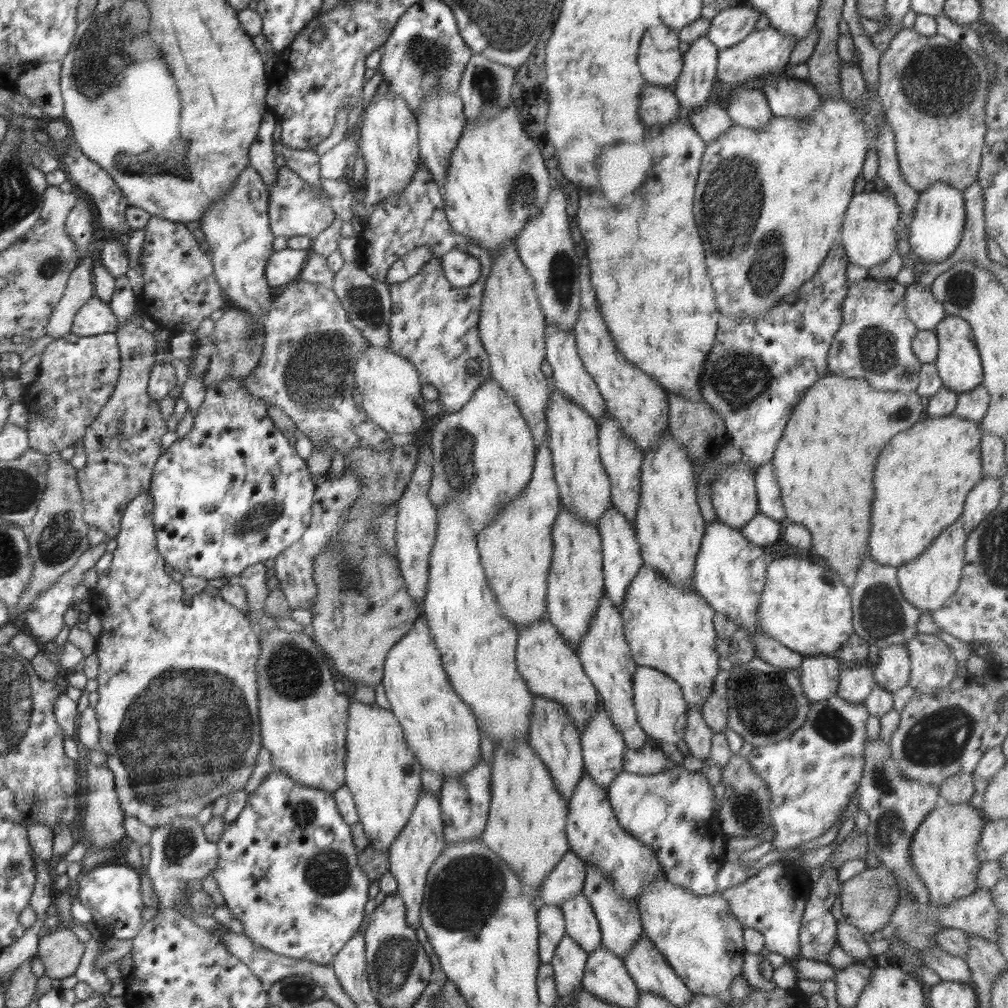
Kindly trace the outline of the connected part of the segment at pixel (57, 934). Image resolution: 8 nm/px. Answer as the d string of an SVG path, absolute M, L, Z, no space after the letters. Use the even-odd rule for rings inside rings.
M55 928L43 933L37 947L38 958L51 979L73 975L84 954L82 942L71 929Z

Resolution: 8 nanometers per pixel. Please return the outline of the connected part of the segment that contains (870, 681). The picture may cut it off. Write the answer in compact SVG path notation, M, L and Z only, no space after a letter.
M860 664L856 667L842 666L836 695L848 702L863 703L874 686L873 672L868 664Z

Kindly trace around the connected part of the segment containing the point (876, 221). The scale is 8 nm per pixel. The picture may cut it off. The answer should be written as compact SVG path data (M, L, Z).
M890 190L888 192L864 191L857 195L854 194L846 213L844 213L841 236L838 240L845 248L849 262L870 269L890 258L900 236L899 213L895 196Z

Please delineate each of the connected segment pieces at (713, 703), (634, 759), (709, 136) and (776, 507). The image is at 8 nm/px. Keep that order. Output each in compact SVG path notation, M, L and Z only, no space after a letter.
M718 669L718 675L712 685L712 693L702 703L701 712L706 725L713 733L725 731L728 721L728 678L730 671Z
M648 741L638 750L626 748L624 753L623 770L631 773L650 775L676 768L676 762L668 759L658 746Z
M710 101L696 111L690 111L688 119L706 144L712 143L734 125L727 110Z
M771 460L764 467L756 470L755 477L759 513L785 525L786 513L780 498L780 485L778 485Z

